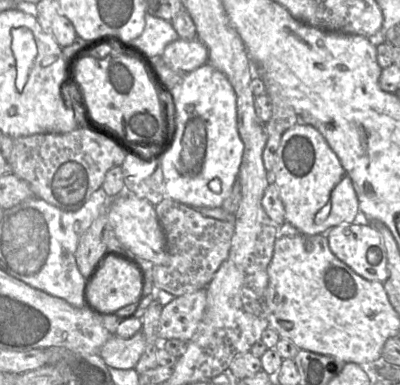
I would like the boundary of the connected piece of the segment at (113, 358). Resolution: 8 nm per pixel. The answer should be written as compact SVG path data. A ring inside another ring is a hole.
M142 331L130 338L112 335L101 347L99 355L109 368L132 369L136 366L146 346Z

